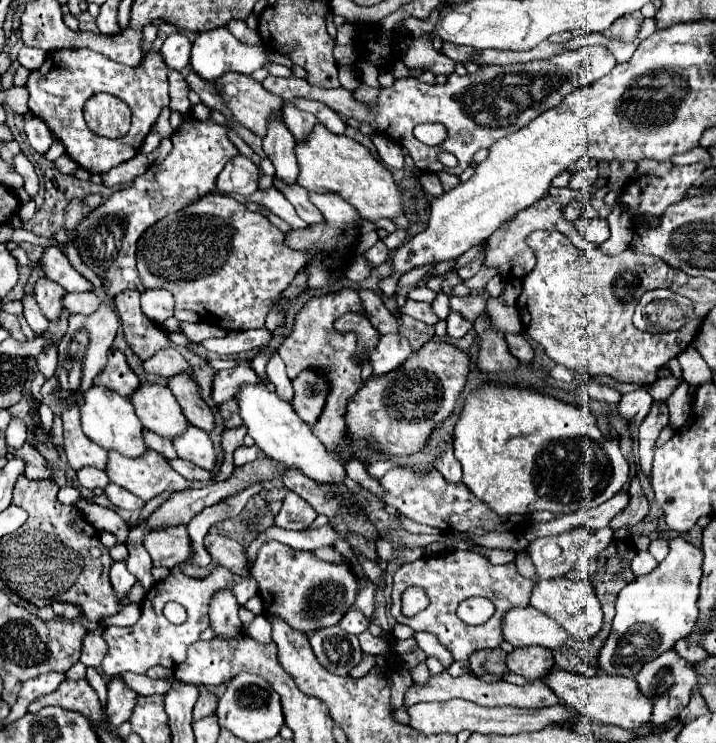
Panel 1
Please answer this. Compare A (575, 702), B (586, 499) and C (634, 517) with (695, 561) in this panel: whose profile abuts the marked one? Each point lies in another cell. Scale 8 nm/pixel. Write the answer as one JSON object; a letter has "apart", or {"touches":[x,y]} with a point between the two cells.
{"A":{"touches":[615,674]},"B":"apart","C":"apart"}

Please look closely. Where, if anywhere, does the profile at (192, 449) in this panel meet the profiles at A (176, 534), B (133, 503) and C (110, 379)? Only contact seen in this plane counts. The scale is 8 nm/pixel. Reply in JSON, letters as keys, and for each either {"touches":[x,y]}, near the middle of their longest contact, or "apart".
{"A":"apart","B":"apart","C":"apart"}

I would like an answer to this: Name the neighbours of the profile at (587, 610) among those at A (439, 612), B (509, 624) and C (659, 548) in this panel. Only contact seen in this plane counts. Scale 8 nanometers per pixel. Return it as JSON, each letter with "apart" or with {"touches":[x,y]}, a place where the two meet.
{"A":{"touches":[531,591]},"B":{"touches":[551,618]},"C":"apart"}

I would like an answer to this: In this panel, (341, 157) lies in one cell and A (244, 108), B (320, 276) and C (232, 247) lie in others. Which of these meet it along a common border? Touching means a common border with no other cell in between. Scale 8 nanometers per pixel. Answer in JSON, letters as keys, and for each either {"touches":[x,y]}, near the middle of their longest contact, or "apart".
{"A":"apart","B":{"touches":[341,198]},"C":"apart"}

